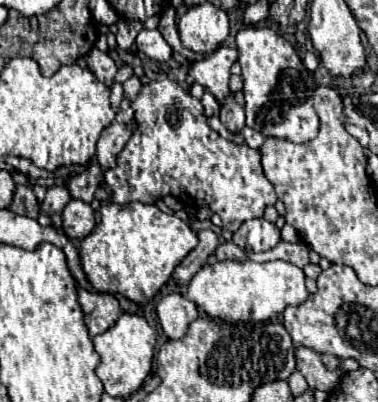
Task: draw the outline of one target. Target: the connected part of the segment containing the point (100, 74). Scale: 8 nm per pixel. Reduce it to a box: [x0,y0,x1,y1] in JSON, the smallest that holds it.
[86,48,118,86]

